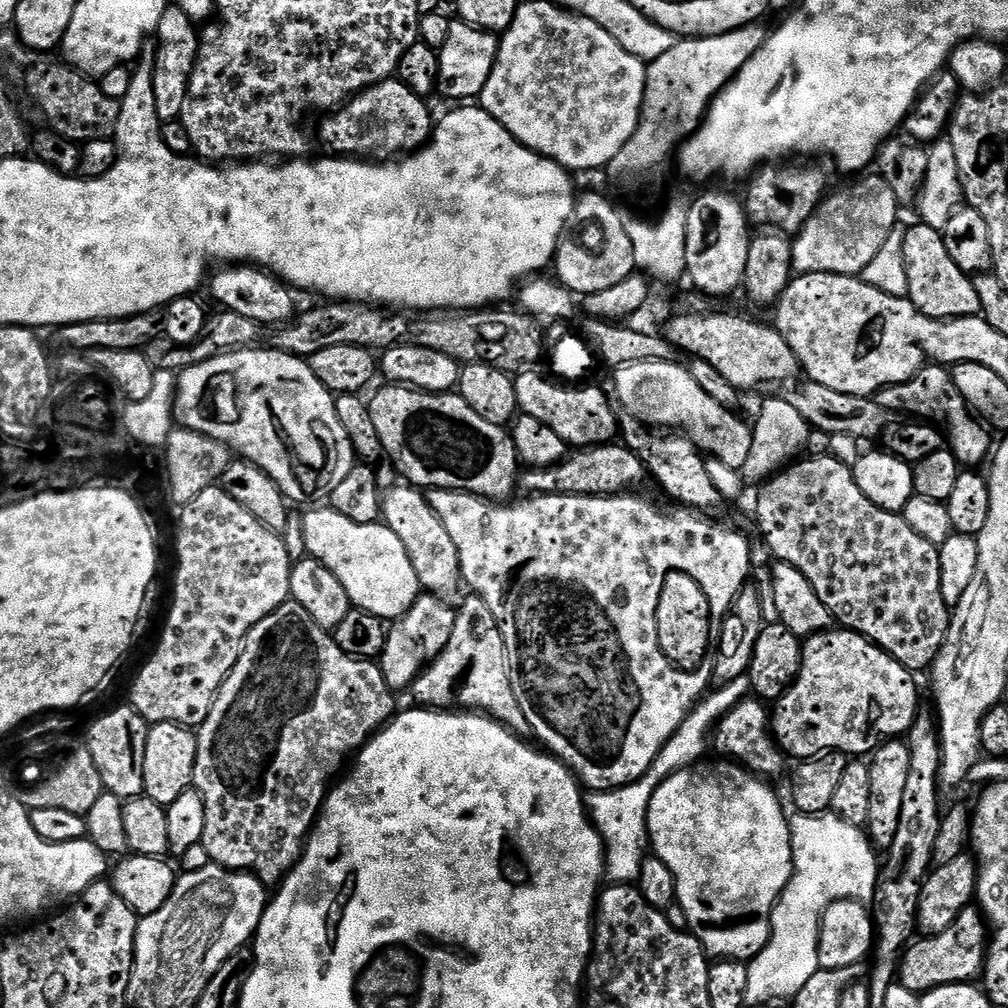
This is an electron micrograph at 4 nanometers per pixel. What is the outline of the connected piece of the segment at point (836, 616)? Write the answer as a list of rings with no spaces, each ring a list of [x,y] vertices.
[[[831,454],[797,459],[759,485],[757,492],[756,524],[769,550],[779,563],[794,566],[814,586],[814,594],[831,608],[833,621],[862,633],[913,674],[927,673],[946,642],[952,621],[942,598],[939,547],[926,542],[922,534],[914,534],[901,513],[874,506],[852,481],[851,467]]]

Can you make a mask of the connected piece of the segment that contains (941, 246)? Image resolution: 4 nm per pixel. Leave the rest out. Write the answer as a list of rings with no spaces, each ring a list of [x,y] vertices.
[[[922,222],[910,227],[904,234],[904,257],[906,258],[906,278],[908,279],[907,299],[922,314],[939,320],[966,318],[980,315],[978,290],[974,290],[972,276],[963,272],[946,251],[946,242],[941,229],[931,228]]]

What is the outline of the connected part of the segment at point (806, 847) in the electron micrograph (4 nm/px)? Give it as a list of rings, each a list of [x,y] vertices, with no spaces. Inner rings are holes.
[[[796,814],[791,817],[792,825],[792,877],[780,901],[772,911],[772,933],[768,945],[748,964],[750,983],[746,985],[748,1004],[772,1004],[775,1000],[791,1001],[814,978],[821,967],[818,962],[818,938],[820,923],[825,912],[833,904],[842,900],[870,902],[876,893],[876,883],[880,877],[881,861],[876,861],[877,849],[872,841],[857,825],[846,822],[835,814],[806,816]]]

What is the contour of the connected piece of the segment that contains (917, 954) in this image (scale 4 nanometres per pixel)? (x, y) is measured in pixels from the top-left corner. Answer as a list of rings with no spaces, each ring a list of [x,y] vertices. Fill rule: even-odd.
[[[969,906],[950,930],[944,930],[937,936],[924,936],[908,945],[900,957],[898,982],[906,990],[923,994],[940,986],[975,981],[983,973],[989,945],[990,932],[983,915]]]

